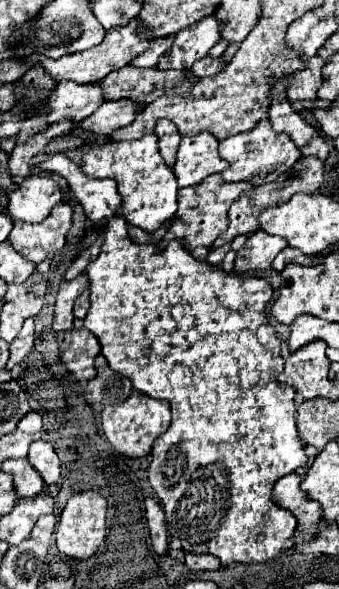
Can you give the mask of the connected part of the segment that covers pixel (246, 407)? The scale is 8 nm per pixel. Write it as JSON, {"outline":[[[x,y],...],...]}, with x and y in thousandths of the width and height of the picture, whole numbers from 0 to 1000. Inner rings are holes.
{"outline":[[[159,260],[142,273],[112,277],[106,284],[118,284],[124,290],[147,290],[165,297],[183,297],[224,341],[242,348],[254,375],[260,379],[301,379],[313,375],[313,382],[295,382],[295,402],[307,406],[295,433],[283,436],[283,443],[271,443],[254,453],[254,467],[265,477],[265,525],[254,531],[248,542],[248,555],[260,562],[271,562],[295,586],[301,586],[301,603],[313,606],[319,620],[348,630],[354,637],[378,640],[395,654],[395,660],[407,660],[413,667],[431,667],[442,674],[460,677],[490,677],[504,691],[504,718],[490,735],[478,735],[448,759],[448,786],[437,793],[437,817],[448,823],[448,830],[460,834],[484,868],[490,868],[490,885],[496,885],[496,905],[531,919],[531,929],[543,935],[572,935],[572,939],[625,939],[631,946],[649,949],[655,963],[678,959],[678,956],[773,956],[791,952],[802,946],[814,946],[838,922],[855,919],[873,905],[873,881],[855,868],[826,864],[820,857],[802,854],[802,827],[808,820],[838,810],[844,803],[861,803],[867,796],[891,793],[909,786],[909,776],[897,769],[897,756],[879,742],[873,732],[873,694],[867,694],[867,660],[850,657],[844,650],[820,647],[820,637],[832,633],[838,623],[838,610],[826,603],[826,579],[814,576],[814,562],[796,552],[791,538],[785,538],[785,518],[802,508],[802,487],[785,474],[773,470],[714,470],[714,467],[690,467],[690,463],[667,463],[649,453],[631,453],[608,443],[584,443],[566,436],[566,430],[543,419],[543,413],[531,406],[501,409],[490,426],[466,423],[460,416],[407,416],[383,406],[378,392],[372,392],[372,372],[348,362],[360,355],[360,334],[342,321],[342,307],[336,304],[271,304],[254,301],[248,290],[189,260]]]}

